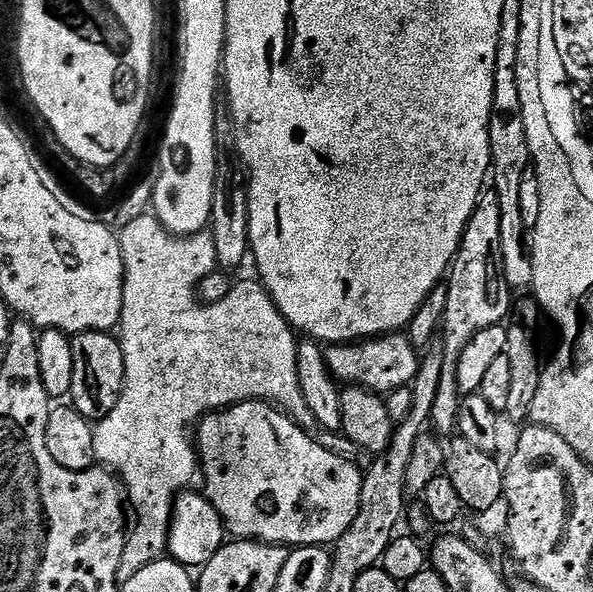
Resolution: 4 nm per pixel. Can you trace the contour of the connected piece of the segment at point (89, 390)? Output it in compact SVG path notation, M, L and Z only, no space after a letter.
M92 329L73 337L71 355L75 359L75 376L71 379L69 397L74 409L78 409L90 423L102 421L119 403L119 395L125 382L125 356L120 340L112 332L101 333Z

